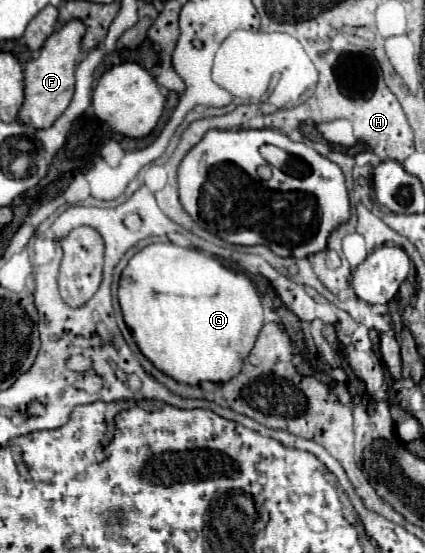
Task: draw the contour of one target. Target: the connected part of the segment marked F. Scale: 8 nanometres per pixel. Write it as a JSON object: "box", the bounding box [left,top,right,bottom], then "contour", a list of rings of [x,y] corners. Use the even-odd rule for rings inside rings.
{"box":[20,18,86,128],"contour":[[[74,18],[66,22],[58,32],[54,32],[42,46],[40,56],[30,60],[24,70],[24,104],[20,110],[22,122],[32,128],[50,128],[54,120],[64,112],[74,94],[74,68],[80,56],[80,44],[86,28],[82,20]]]}

